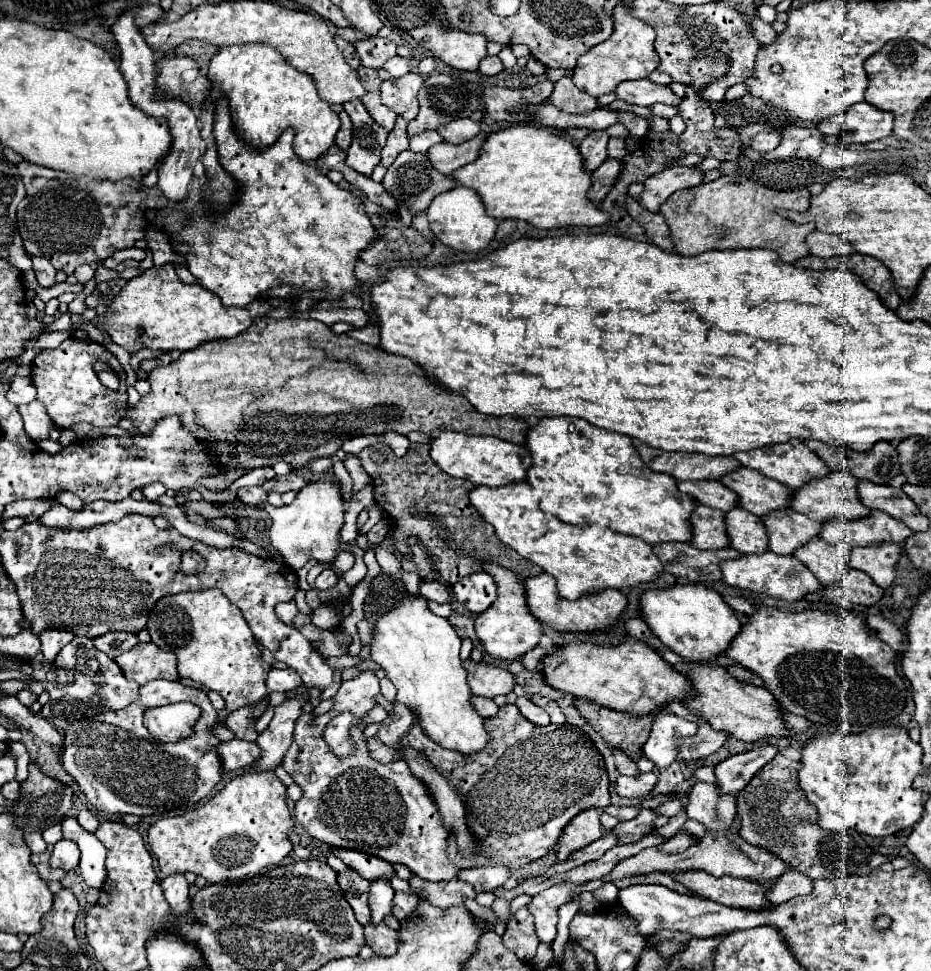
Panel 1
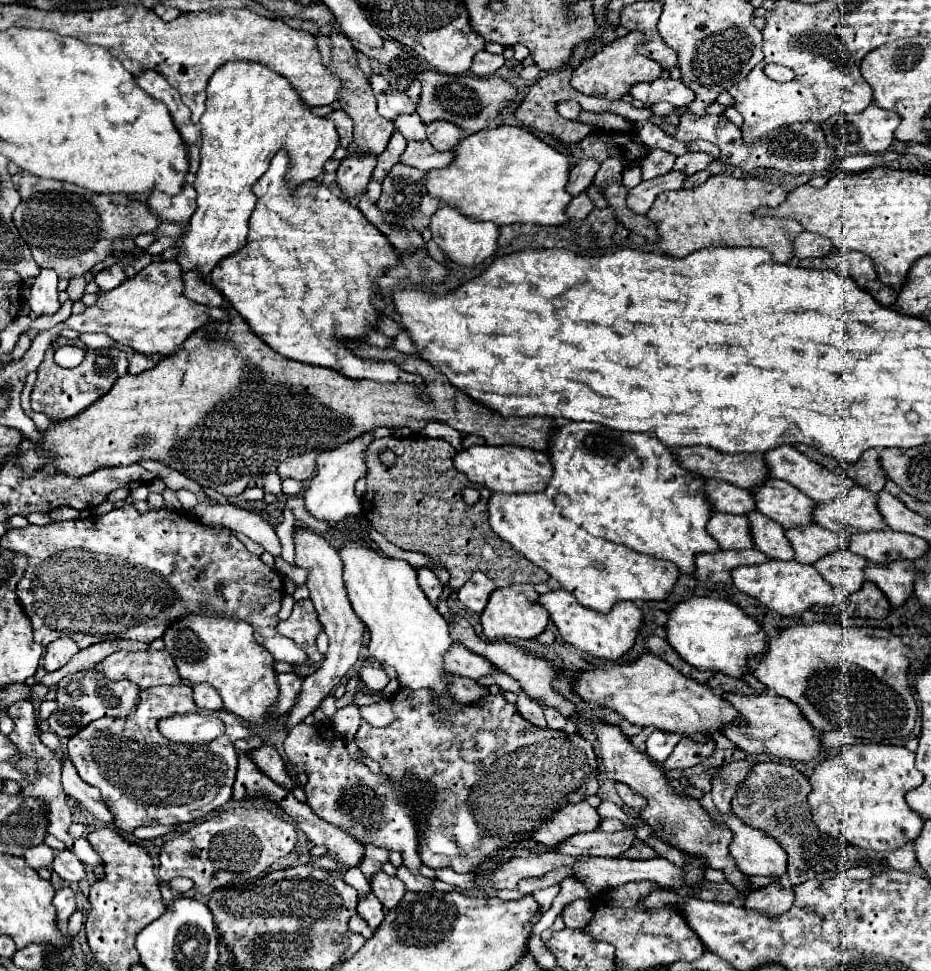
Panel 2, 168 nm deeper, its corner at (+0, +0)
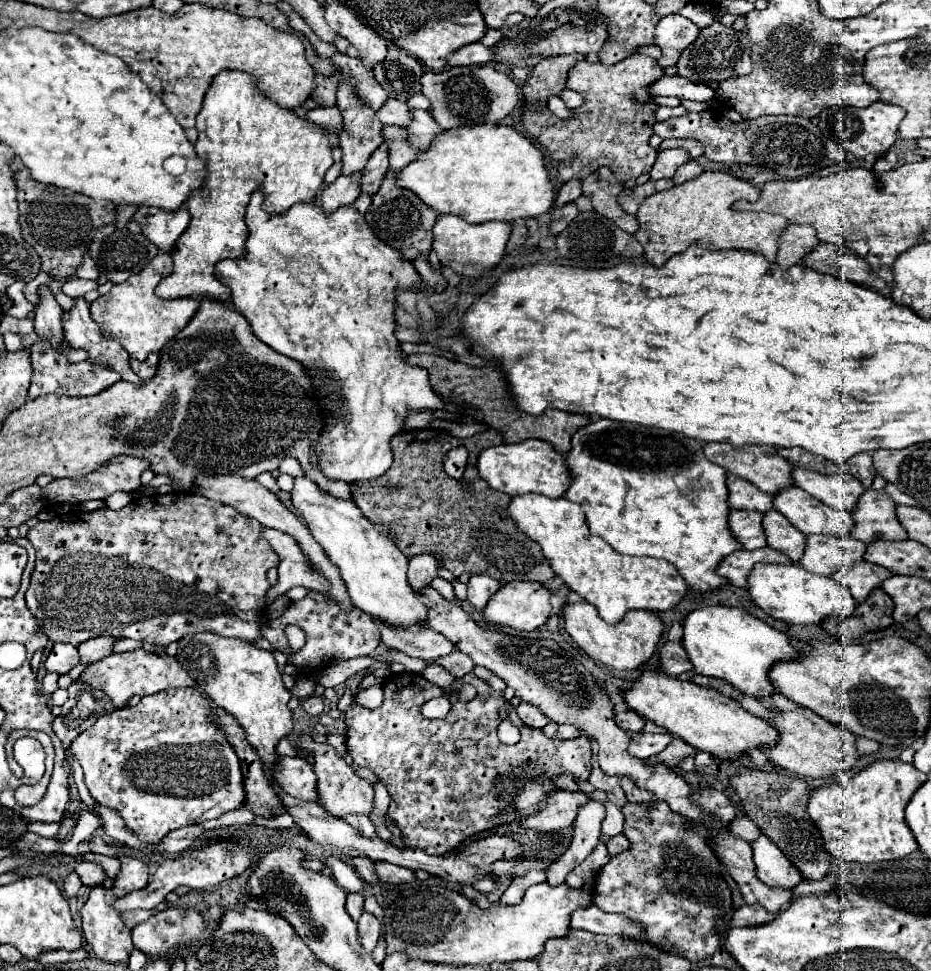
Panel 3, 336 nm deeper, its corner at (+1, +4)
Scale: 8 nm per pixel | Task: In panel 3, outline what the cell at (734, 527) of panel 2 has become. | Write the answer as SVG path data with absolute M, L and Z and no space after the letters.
M731 511L729 527L745 549L761 549L767 545L761 519L763 515L757 511Z

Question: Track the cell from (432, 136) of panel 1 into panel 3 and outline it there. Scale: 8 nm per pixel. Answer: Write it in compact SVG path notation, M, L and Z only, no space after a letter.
M389 99L383 103L383 107L377 111L377 119L381 123L389 123L389 125L397 125L397 127L407 127L411 123L407 103L395 101L395 99Z

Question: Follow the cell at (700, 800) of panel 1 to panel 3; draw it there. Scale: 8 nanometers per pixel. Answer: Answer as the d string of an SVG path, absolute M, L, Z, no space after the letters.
M765 835L753 843L753 861L757 867L757 877L769 887L793 889L803 881L799 869Z

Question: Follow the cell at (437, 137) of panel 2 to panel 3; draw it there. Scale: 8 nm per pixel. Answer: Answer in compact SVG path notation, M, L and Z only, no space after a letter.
M411 111L411 123L407 125L407 143L417 149L427 149L431 139L443 131L427 111Z

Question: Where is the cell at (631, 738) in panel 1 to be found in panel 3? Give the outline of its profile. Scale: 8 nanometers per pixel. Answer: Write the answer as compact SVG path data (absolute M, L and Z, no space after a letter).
M623 711L623 713L617 713L615 715L615 723L621 727L621 729L625 729L625 731L641 731L643 729L643 725L645 725L645 721L635 713L635 711Z

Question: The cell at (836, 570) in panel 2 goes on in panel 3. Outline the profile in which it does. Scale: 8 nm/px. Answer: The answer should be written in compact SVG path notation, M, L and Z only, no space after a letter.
M859 561L859 565L855 565L855 569L851 569L847 575L835 573L835 579L851 591L851 595L857 603L865 603L865 599L871 595L871 591L881 587L881 583L885 579L889 579L891 575L893 575L891 571L887 571L879 565Z

